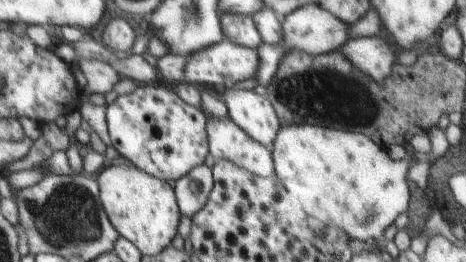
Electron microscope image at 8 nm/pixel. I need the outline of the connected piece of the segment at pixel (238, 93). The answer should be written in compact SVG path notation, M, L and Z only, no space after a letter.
M230 87L223 90L221 95L227 106L228 116L248 136L272 149L282 122L271 100L254 89Z

